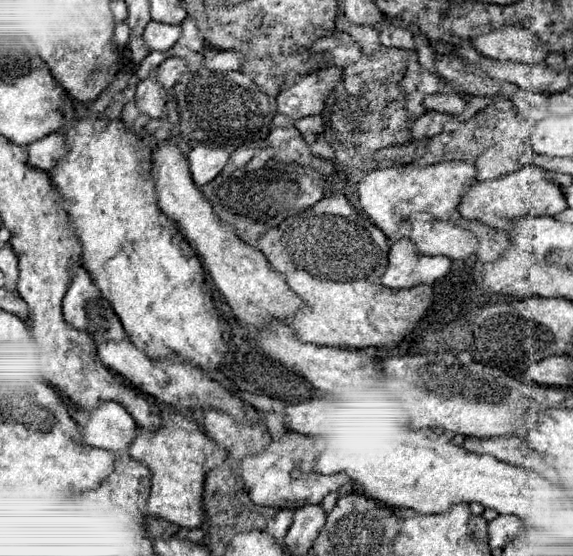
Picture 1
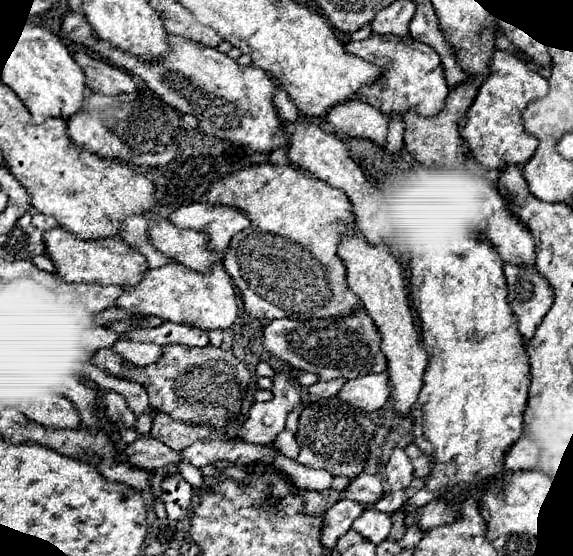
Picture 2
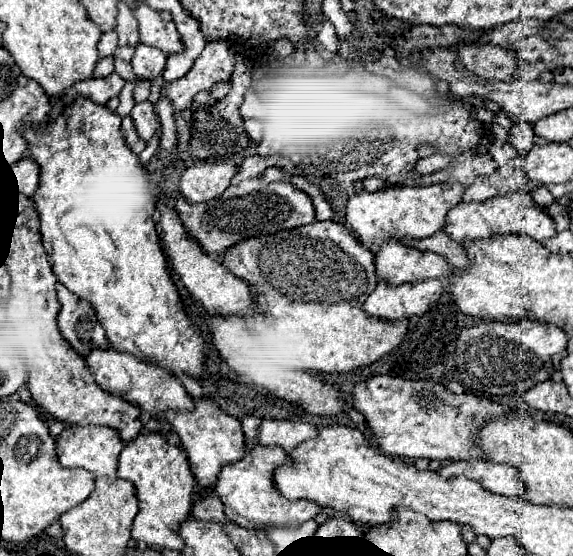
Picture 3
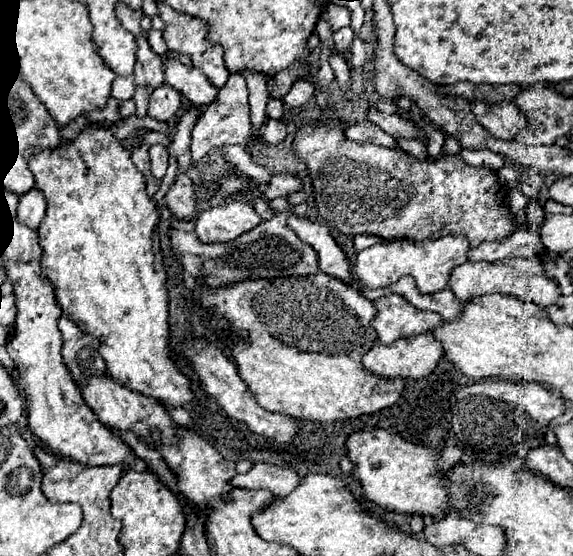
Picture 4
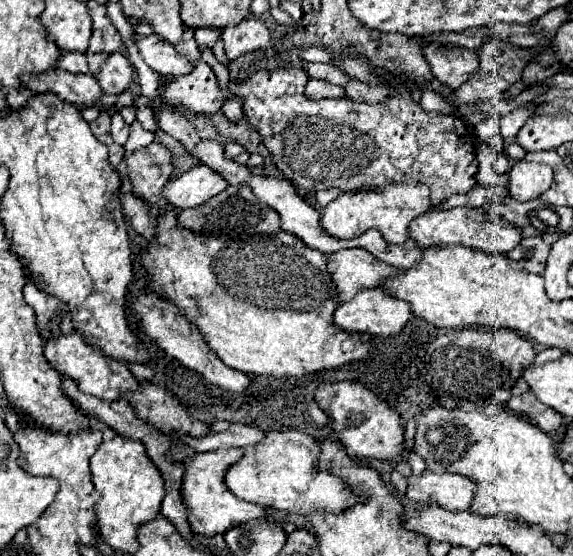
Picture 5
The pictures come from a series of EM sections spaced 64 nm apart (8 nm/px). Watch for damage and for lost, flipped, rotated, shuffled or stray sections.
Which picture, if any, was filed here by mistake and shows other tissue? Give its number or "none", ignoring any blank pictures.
none

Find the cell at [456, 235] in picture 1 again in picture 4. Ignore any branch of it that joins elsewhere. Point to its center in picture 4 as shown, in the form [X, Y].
[395, 319]

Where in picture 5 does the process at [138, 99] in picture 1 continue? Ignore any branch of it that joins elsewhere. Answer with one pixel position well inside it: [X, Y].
[120, 131]

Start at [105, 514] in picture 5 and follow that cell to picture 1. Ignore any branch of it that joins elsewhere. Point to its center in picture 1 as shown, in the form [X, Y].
[180, 456]

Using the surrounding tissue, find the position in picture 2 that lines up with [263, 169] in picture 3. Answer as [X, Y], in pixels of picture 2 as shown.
[301, 387]

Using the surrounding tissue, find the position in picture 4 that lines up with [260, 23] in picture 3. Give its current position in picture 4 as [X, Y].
[280, 72]

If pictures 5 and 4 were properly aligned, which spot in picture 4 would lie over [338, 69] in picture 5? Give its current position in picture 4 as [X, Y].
[382, 113]

